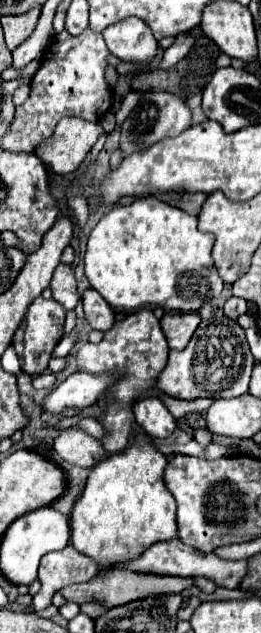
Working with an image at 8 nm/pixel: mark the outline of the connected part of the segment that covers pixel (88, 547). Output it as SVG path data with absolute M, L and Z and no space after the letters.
M137 434L123 452L97 462L69 516L71 544L107 570L115 562L139 556L149 544L175 538L175 498L163 478L165 466L167 456L145 434Z

